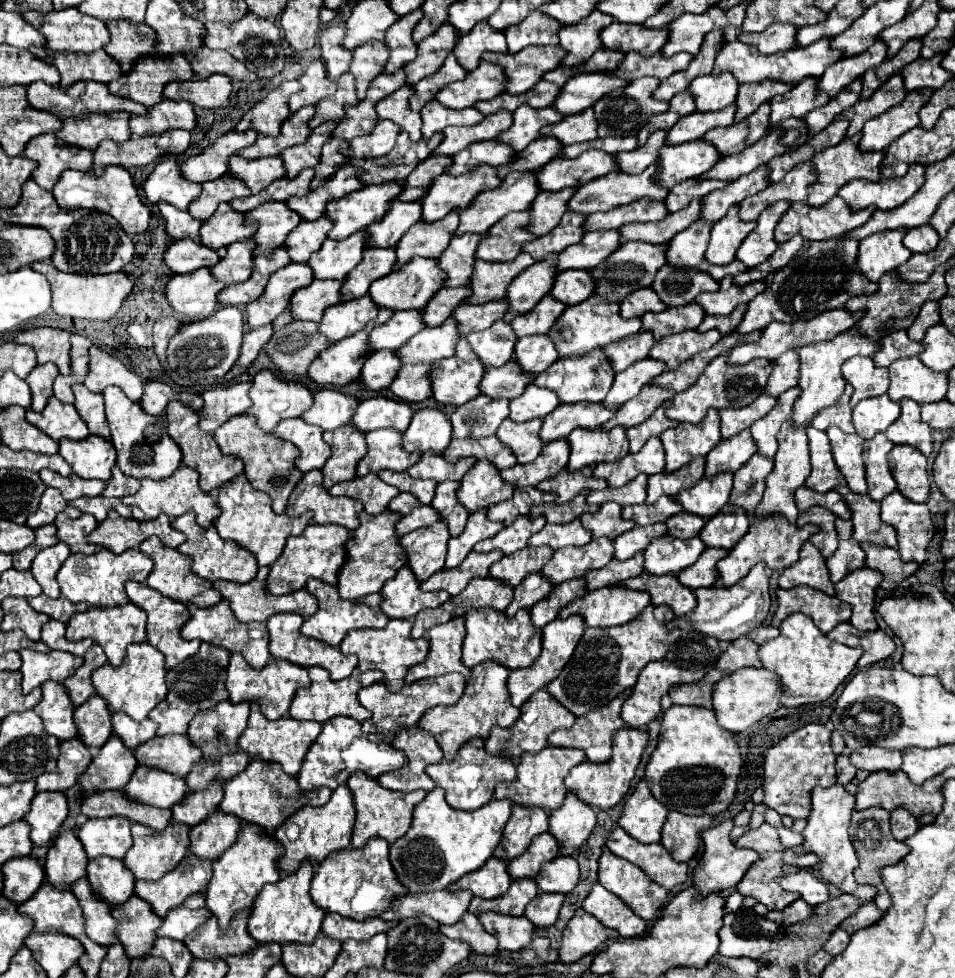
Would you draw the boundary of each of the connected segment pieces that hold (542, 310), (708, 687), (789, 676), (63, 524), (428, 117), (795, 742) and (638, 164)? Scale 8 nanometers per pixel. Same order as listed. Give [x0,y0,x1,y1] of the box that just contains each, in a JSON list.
[[510,296,566,338],[668,668,724,708],[758,612,862,708],[54,514,96,554],[422,100,484,140],[764,724,836,818],[616,130,666,174]]

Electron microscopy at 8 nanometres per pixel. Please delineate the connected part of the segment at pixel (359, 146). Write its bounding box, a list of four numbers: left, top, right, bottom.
[348,120,400,158]

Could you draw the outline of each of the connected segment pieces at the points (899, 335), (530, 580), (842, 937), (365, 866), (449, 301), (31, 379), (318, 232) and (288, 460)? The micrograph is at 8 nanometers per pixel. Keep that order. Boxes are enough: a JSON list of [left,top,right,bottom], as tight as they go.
[[872,330,922,366],[506,574,552,618],[824,928,850,956],[310,840,404,920],[420,286,470,328],[26,364,58,412],[284,216,332,262],[214,414,302,514]]

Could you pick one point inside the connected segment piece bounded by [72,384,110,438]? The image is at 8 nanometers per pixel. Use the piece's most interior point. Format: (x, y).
(90, 406)

